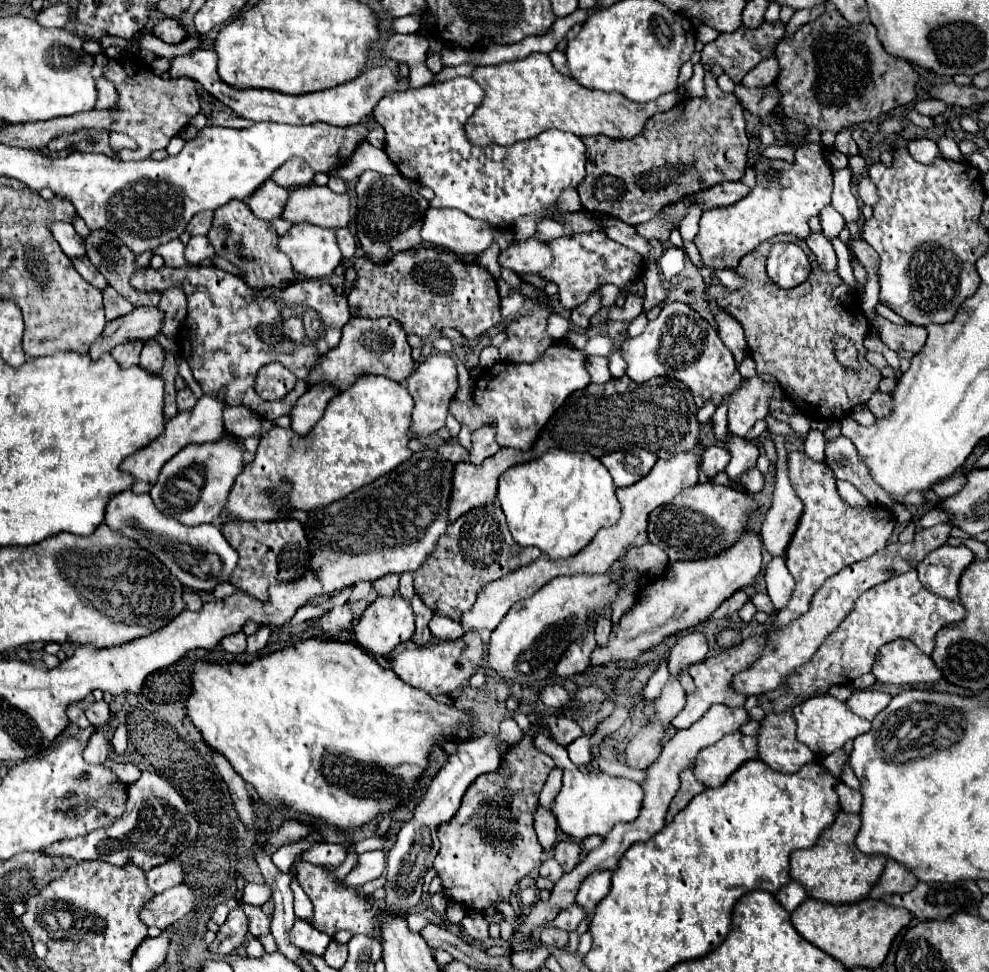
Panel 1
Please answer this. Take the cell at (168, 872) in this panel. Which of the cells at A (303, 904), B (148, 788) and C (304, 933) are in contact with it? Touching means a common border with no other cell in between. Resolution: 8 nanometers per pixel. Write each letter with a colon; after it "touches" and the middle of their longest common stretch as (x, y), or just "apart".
A: apart
B: touches (163, 863)
C: apart

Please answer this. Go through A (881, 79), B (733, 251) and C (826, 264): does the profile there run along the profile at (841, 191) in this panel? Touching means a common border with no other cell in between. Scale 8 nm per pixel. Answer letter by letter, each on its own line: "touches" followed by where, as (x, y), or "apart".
A: apart
B: touches (832, 188)
C: apart

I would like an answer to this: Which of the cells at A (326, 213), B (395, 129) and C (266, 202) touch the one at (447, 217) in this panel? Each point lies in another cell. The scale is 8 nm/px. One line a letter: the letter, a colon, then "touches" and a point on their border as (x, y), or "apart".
A: apart
B: touches (465, 214)
C: apart

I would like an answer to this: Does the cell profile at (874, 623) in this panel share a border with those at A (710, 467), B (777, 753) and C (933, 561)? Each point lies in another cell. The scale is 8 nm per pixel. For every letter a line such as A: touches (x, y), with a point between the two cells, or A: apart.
A: apart
B: touches (790, 706)
C: touches (931, 591)

